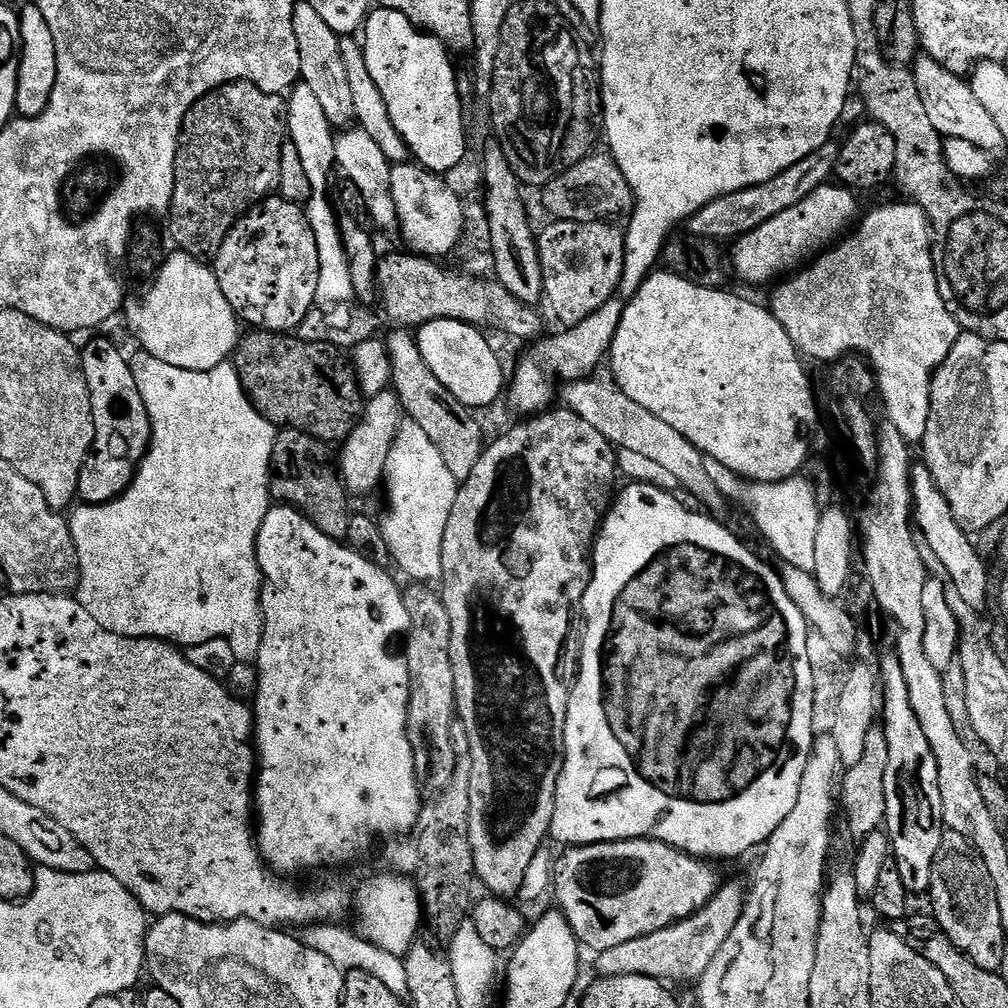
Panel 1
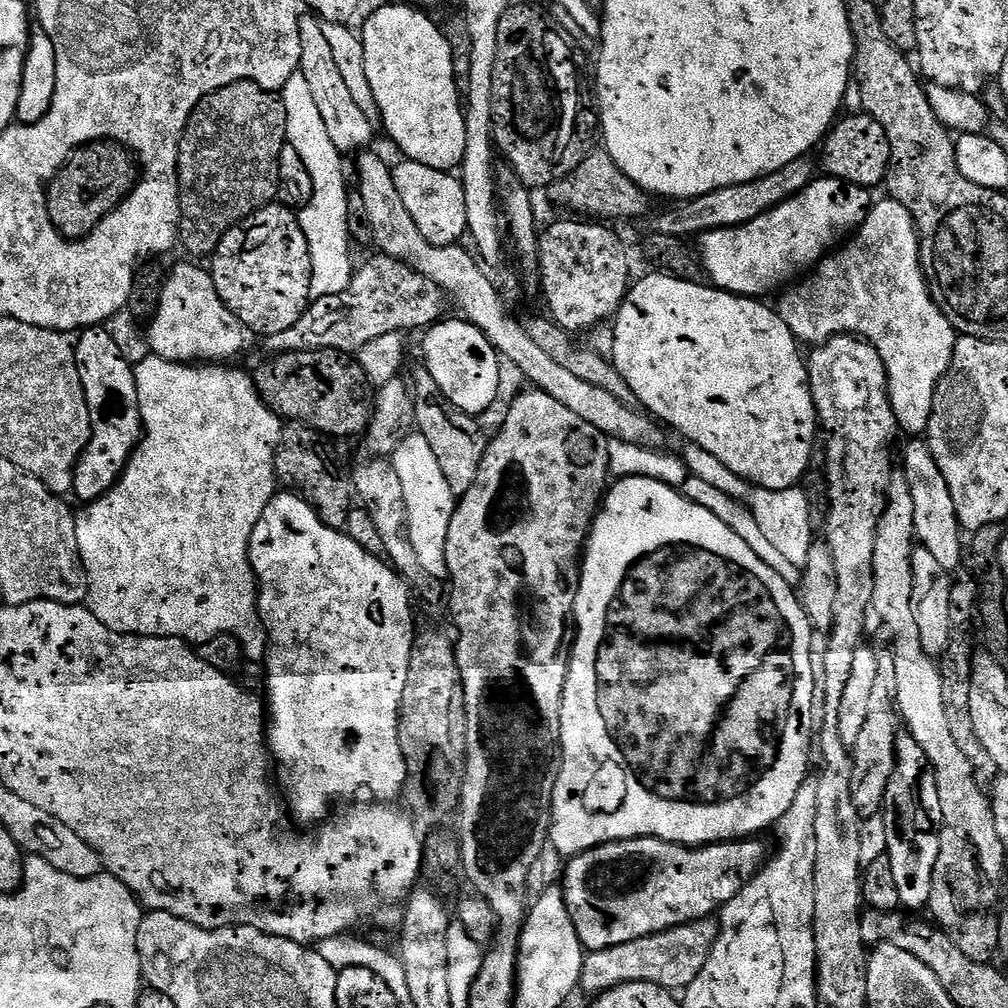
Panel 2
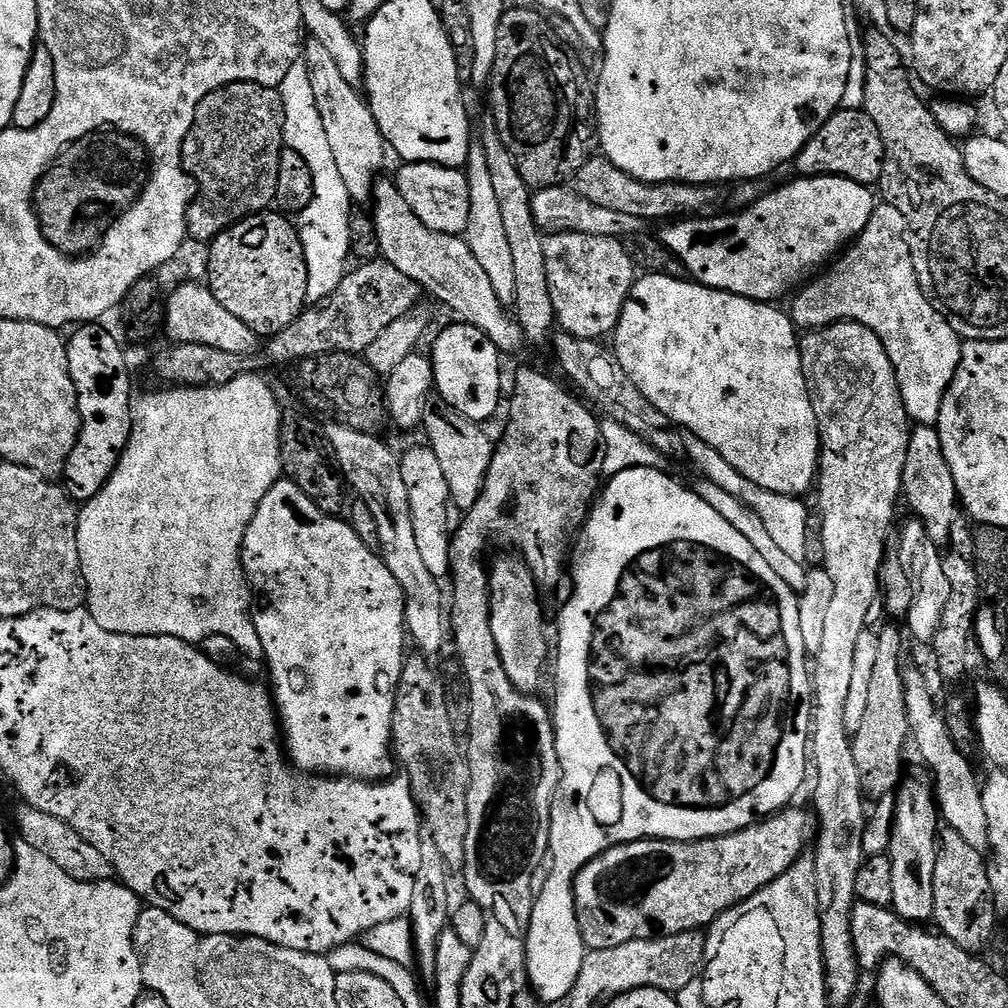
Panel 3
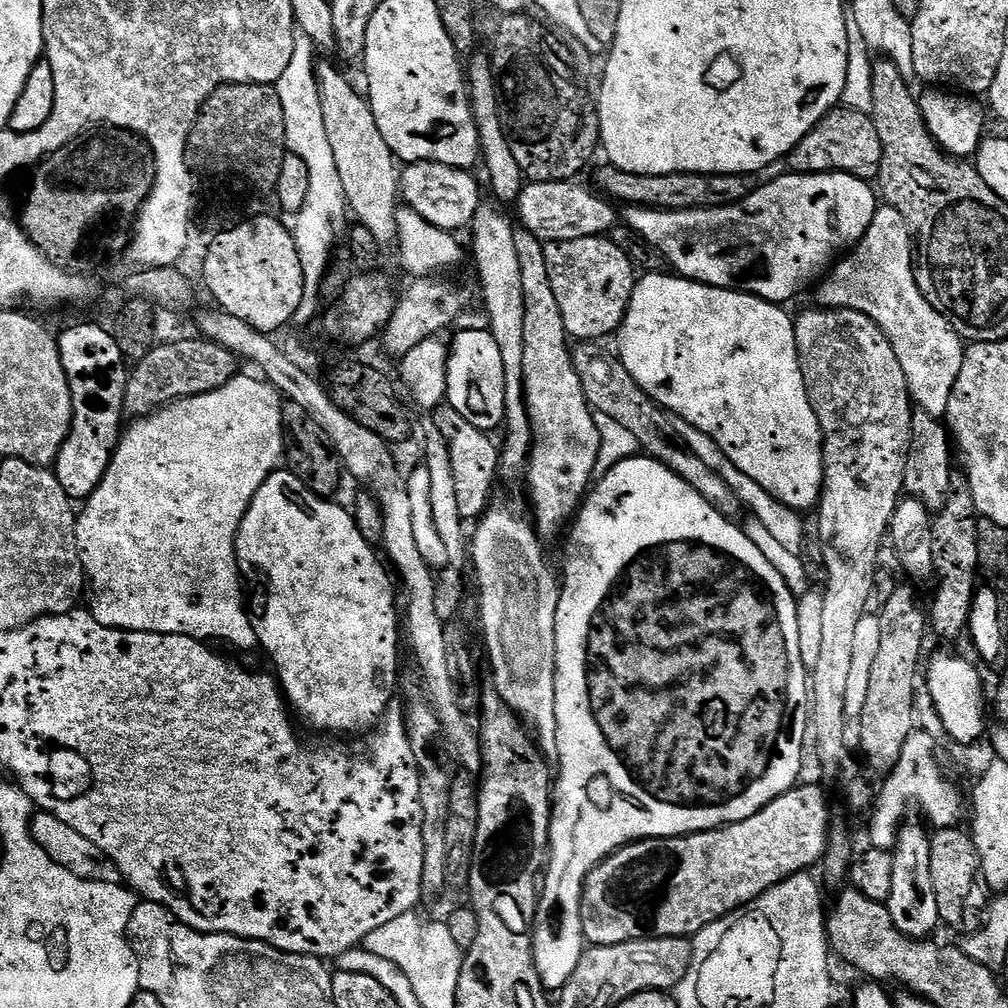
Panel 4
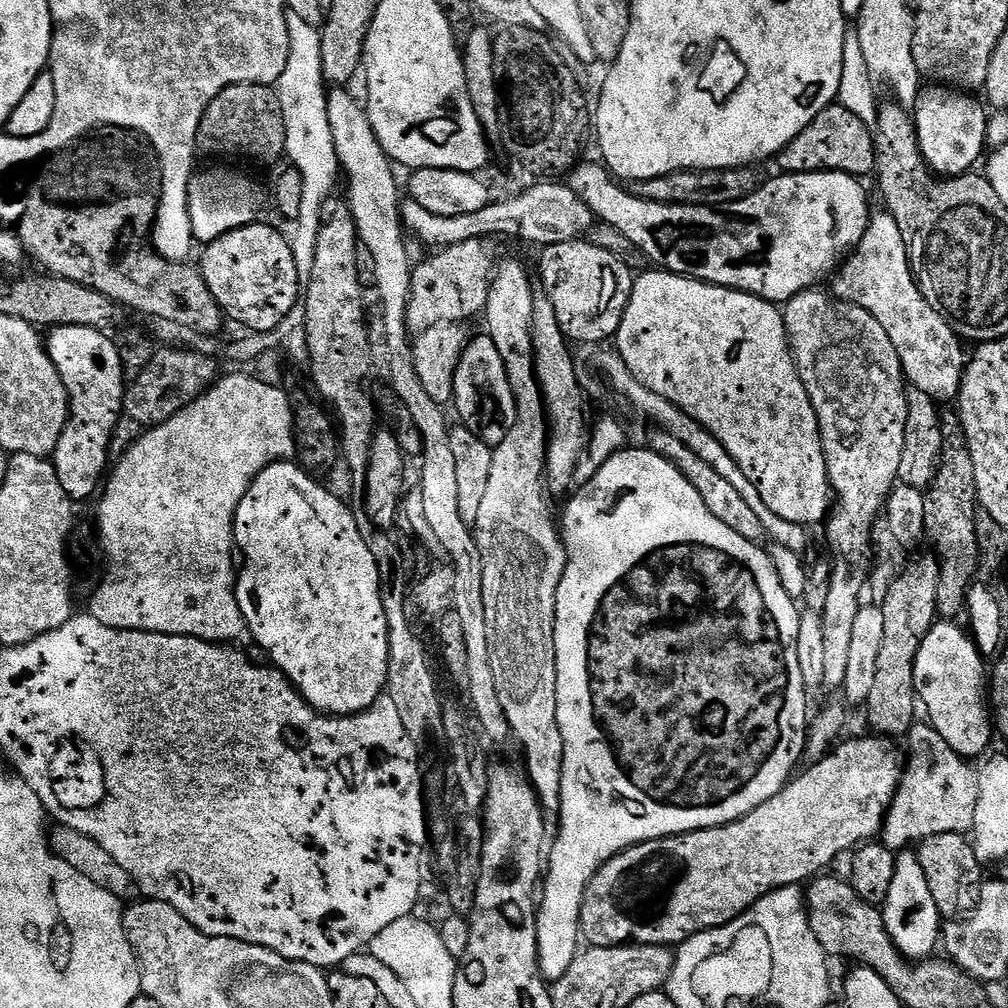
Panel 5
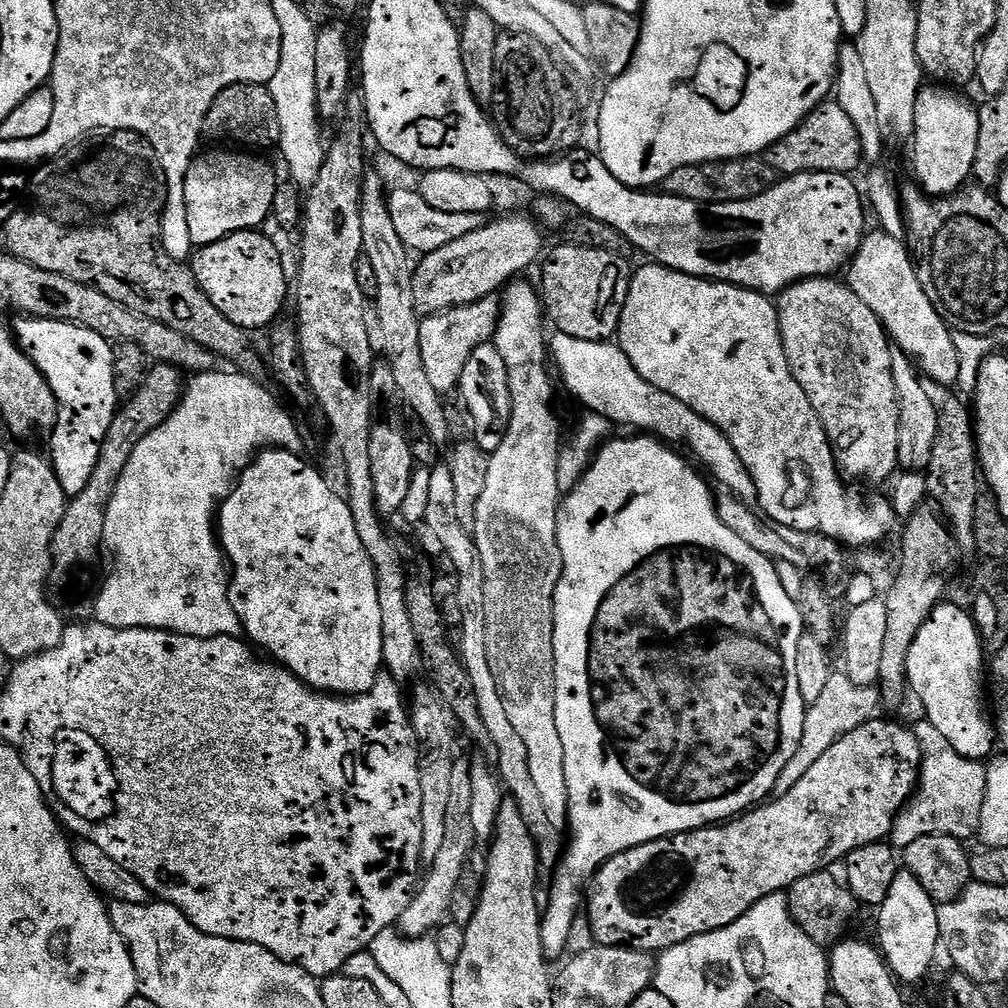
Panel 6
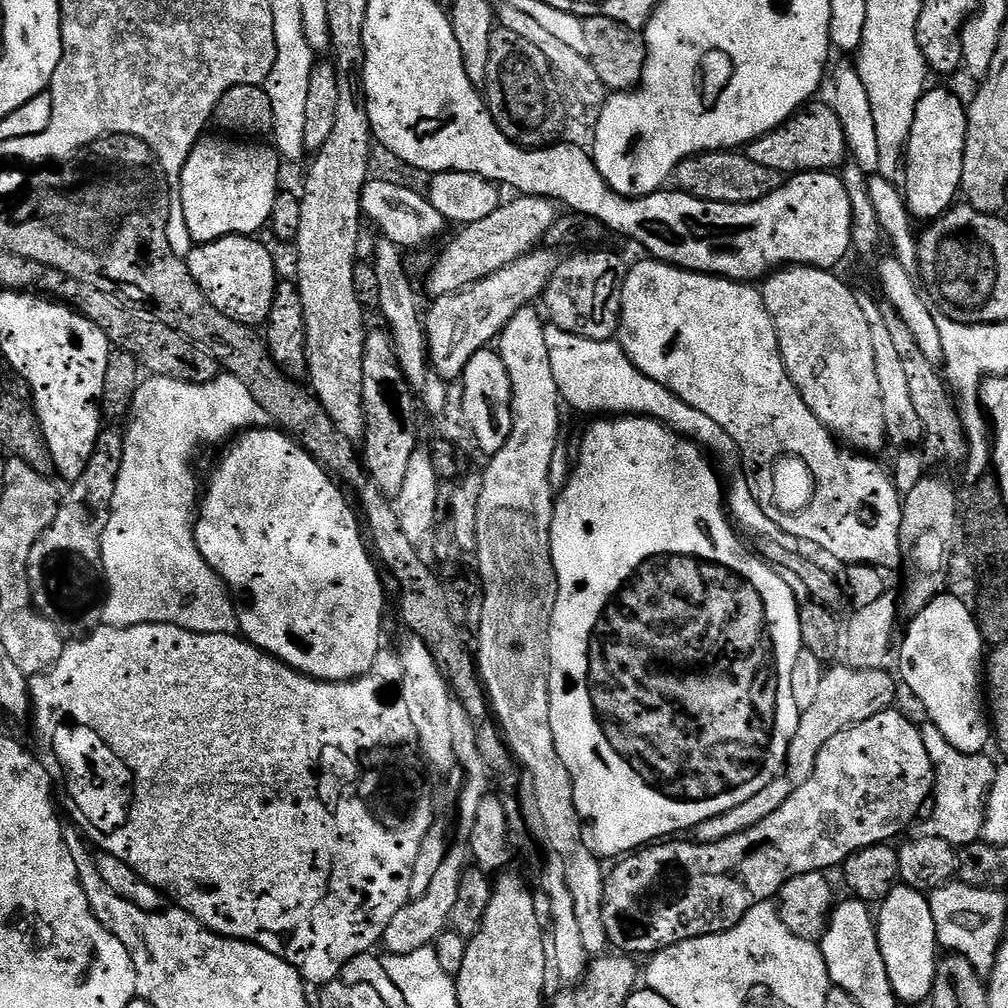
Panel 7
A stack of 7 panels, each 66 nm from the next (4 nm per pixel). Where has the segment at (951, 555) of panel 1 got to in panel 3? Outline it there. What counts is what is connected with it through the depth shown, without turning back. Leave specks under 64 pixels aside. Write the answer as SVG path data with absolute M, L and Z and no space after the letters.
M916 426L910 431L910 442L906 450L904 467L903 499L912 507L911 515L922 522L926 534L937 546L947 545L952 525L957 523L958 497L954 486L954 474L942 454L942 444L935 427Z

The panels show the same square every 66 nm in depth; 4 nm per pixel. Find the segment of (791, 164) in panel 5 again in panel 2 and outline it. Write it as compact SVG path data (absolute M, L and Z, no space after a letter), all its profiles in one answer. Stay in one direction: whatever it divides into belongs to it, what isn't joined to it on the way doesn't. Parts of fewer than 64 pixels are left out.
M848 114L837 119L824 137L819 152L819 167L824 167L831 179L845 180L848 184L869 190L875 189L875 184L885 183L890 166L890 138L886 138L886 130L882 130L872 116Z

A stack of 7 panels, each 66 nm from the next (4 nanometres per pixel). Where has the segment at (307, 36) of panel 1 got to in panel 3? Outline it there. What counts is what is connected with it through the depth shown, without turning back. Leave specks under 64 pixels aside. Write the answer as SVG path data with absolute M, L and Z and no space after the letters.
M314 39L307 41L302 52L302 63L308 68L314 102L318 102L318 114L322 114L322 127L326 129L326 139L330 141L330 150L342 174L342 182L346 182L346 190L353 202L360 206L367 205L378 176L376 171L383 166L386 153L384 135L378 130L372 107L357 88L342 78L333 56L322 47L322 42Z

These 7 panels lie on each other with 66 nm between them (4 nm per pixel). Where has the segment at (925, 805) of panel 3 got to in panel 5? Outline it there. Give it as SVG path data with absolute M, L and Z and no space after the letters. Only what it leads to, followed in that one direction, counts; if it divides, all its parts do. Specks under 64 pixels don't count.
M905 850L896 858L894 882L890 885L890 894L882 906L884 925L894 942L894 946L909 961L919 962L929 959L942 940L942 917L938 906L934 906L934 897L930 895L930 885L922 870L919 855L915 851Z

